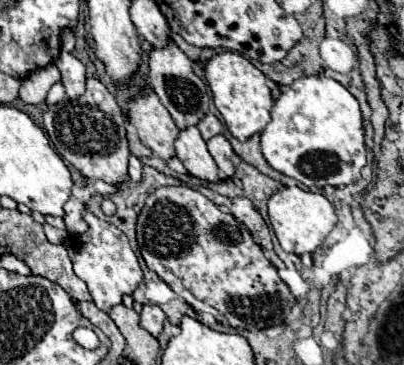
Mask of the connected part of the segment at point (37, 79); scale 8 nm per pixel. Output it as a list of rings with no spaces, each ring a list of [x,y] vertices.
[[[49,64],[49,68],[35,68],[33,76],[29,76],[29,80],[23,80],[19,98],[27,104],[41,104],[45,102],[49,88],[59,80],[61,80],[61,74],[55,64]]]

